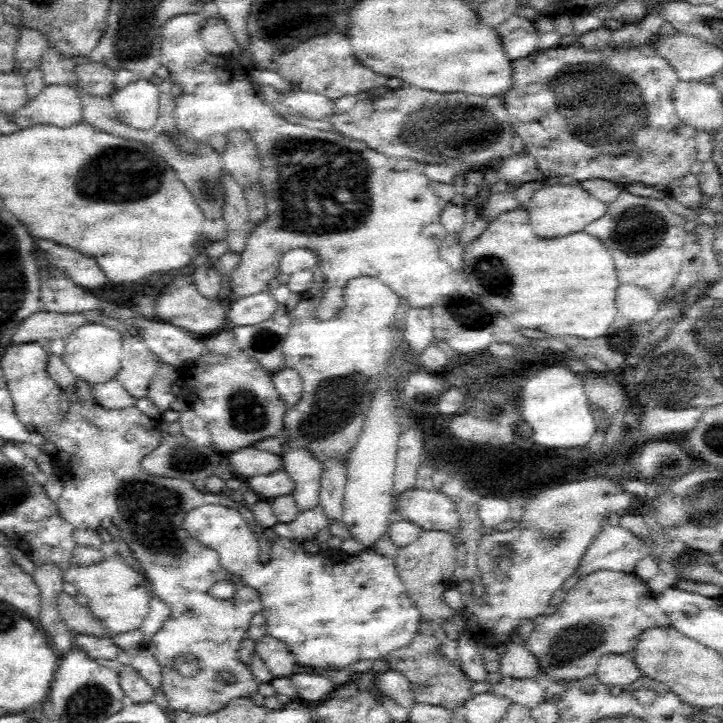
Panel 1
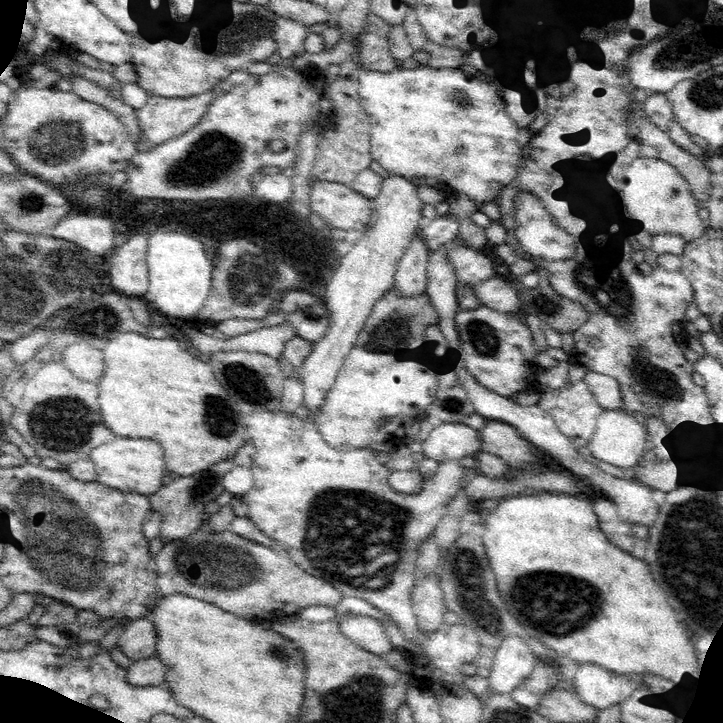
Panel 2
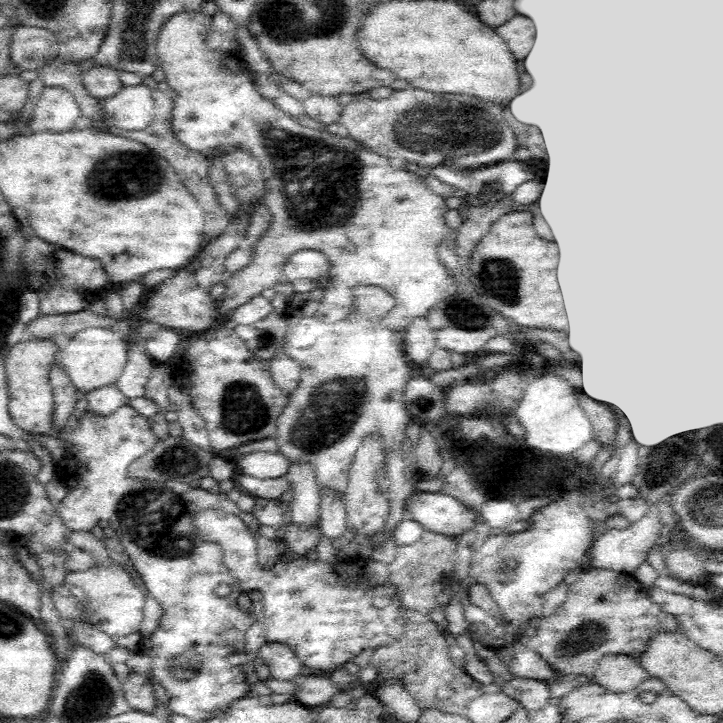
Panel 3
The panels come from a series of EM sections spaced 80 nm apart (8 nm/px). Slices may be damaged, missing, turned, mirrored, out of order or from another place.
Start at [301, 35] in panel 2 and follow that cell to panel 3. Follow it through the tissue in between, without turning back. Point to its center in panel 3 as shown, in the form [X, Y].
[529, 665]

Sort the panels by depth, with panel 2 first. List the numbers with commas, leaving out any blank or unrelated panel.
2, 1, 3

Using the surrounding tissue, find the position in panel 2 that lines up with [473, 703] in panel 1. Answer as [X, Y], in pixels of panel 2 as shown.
[335, 3]

